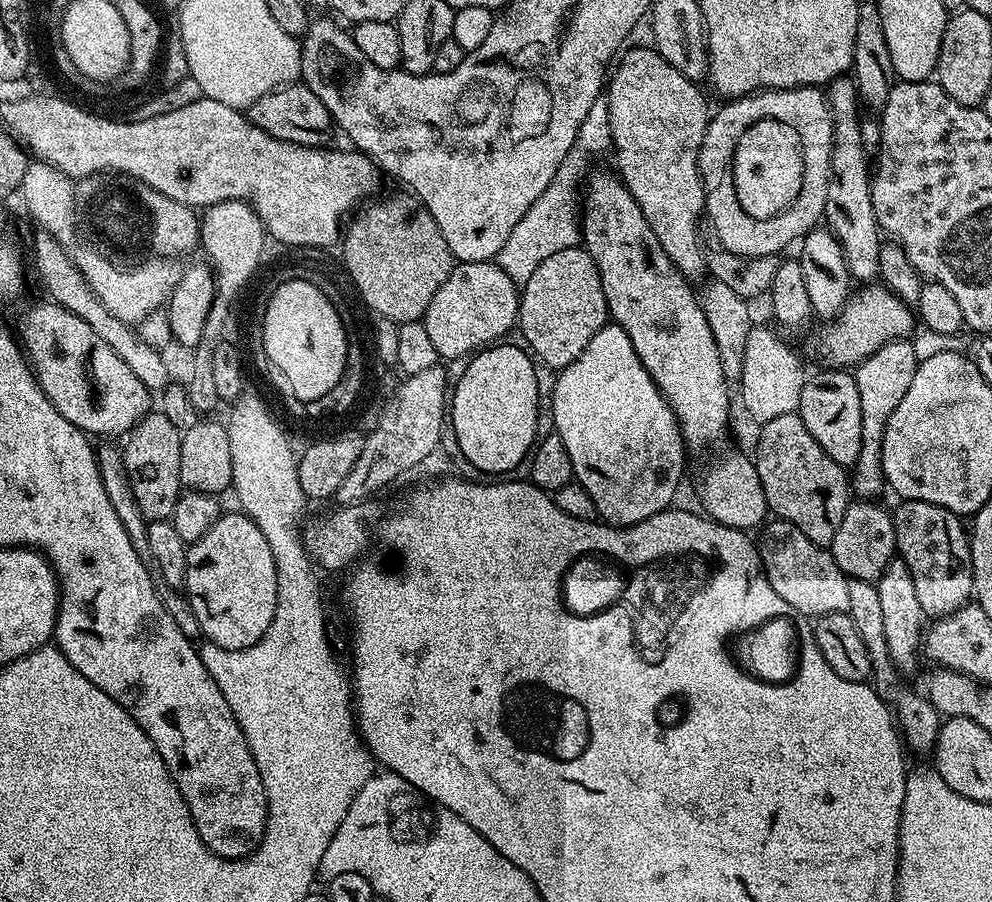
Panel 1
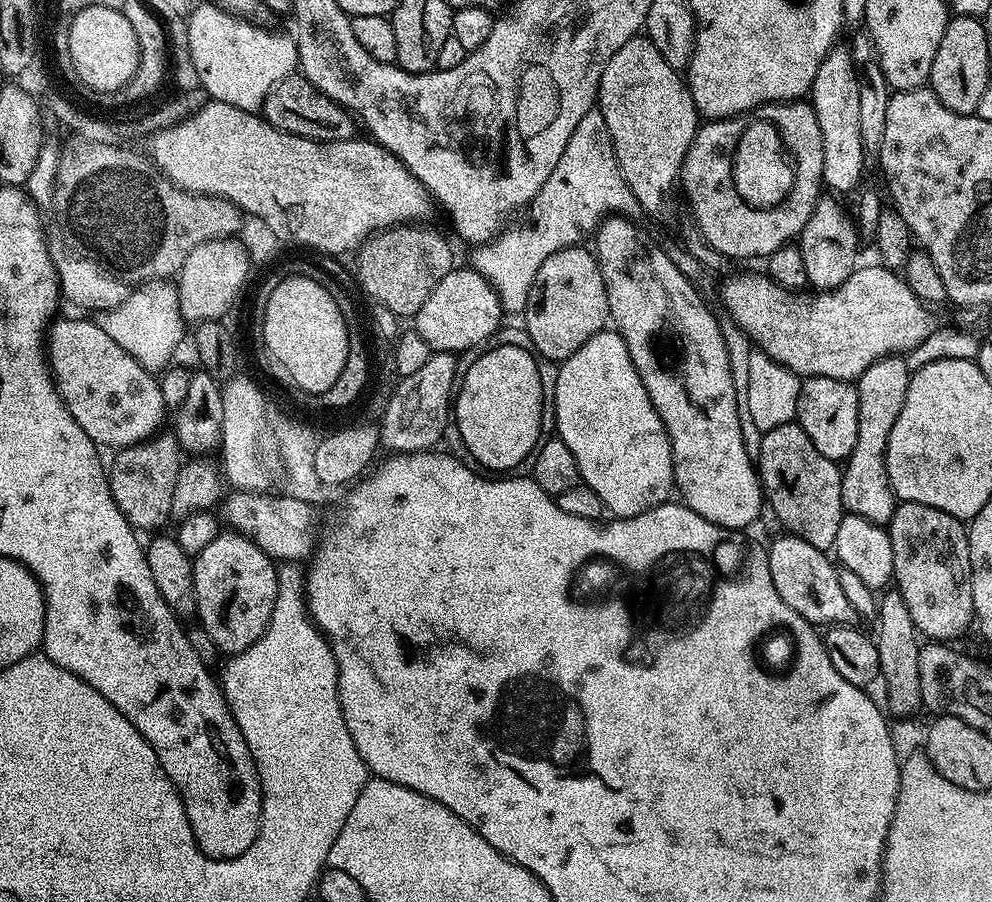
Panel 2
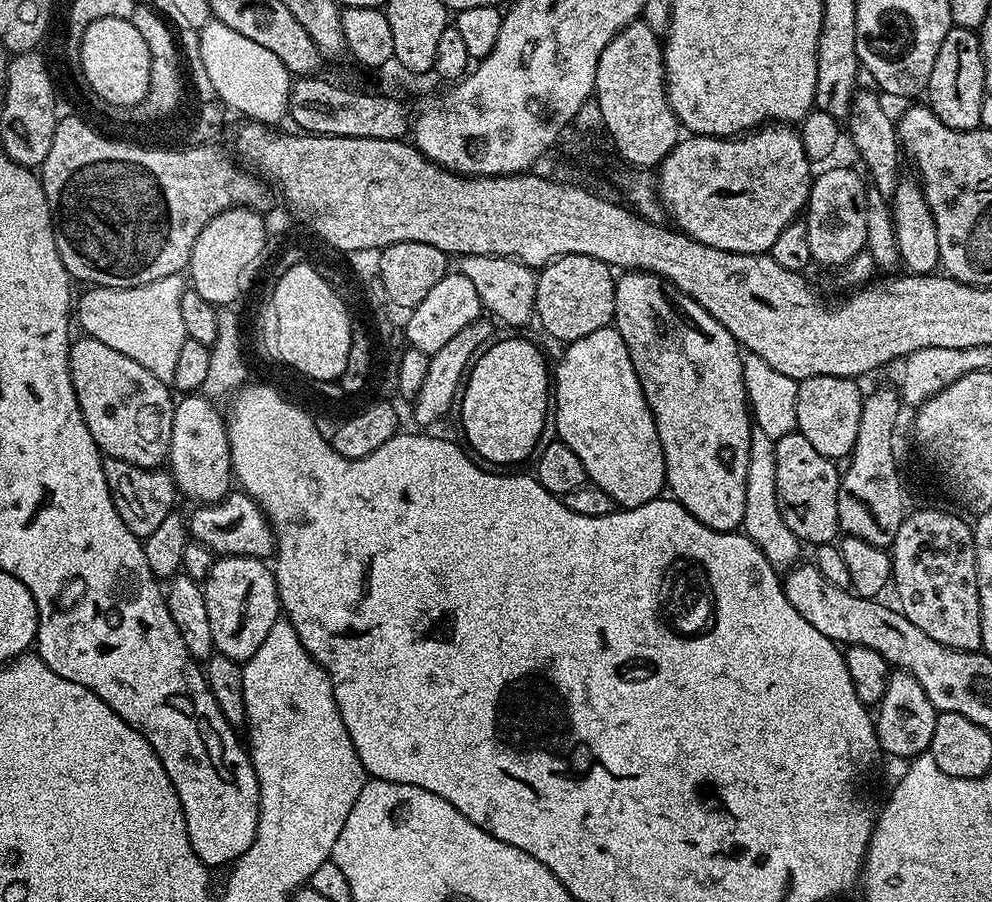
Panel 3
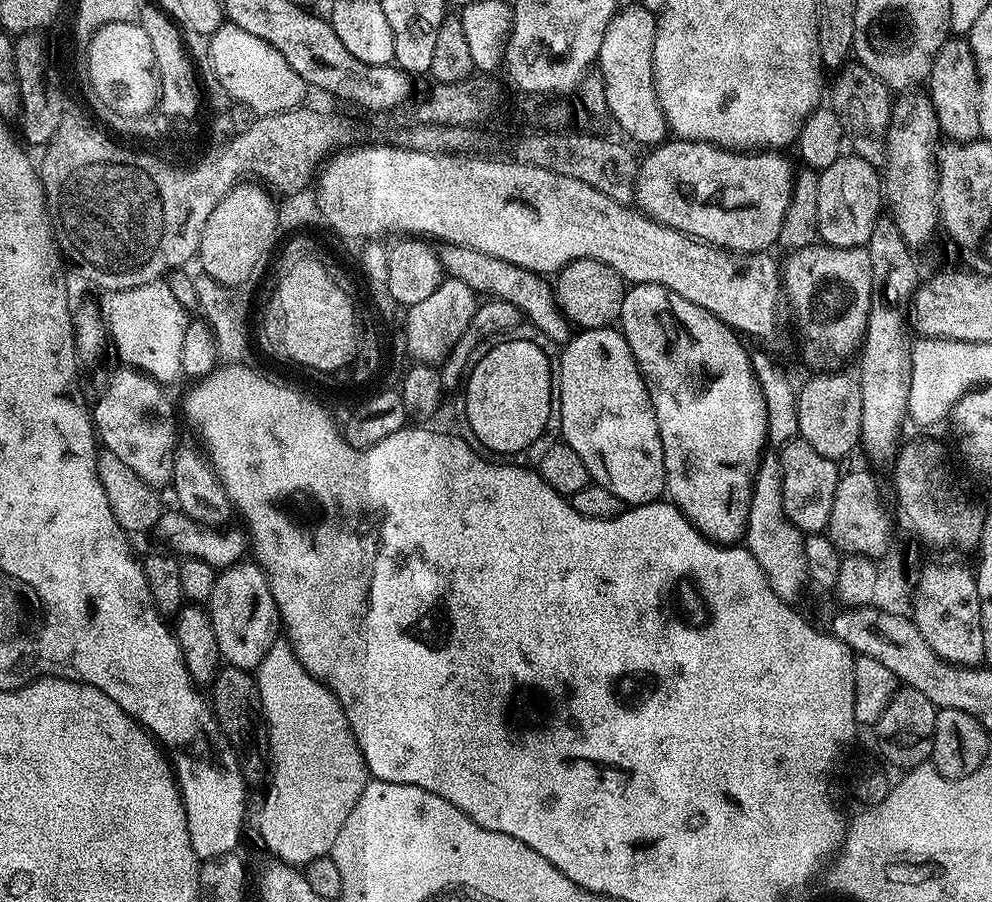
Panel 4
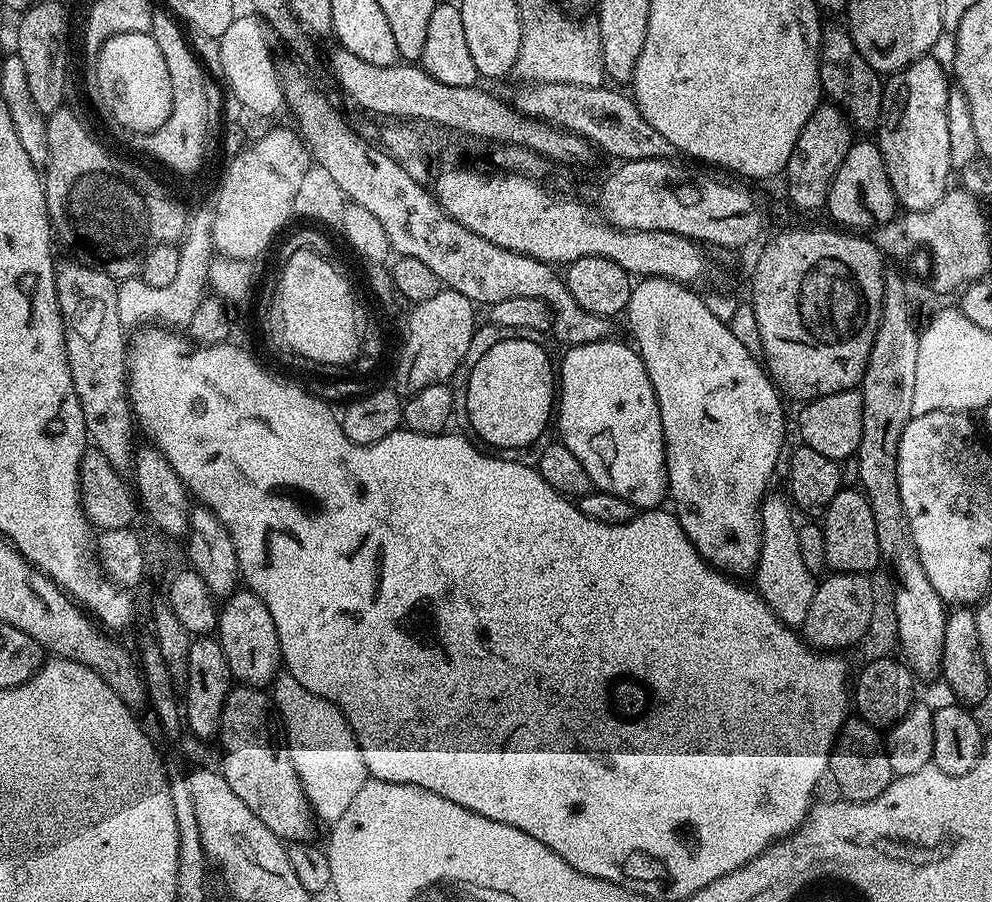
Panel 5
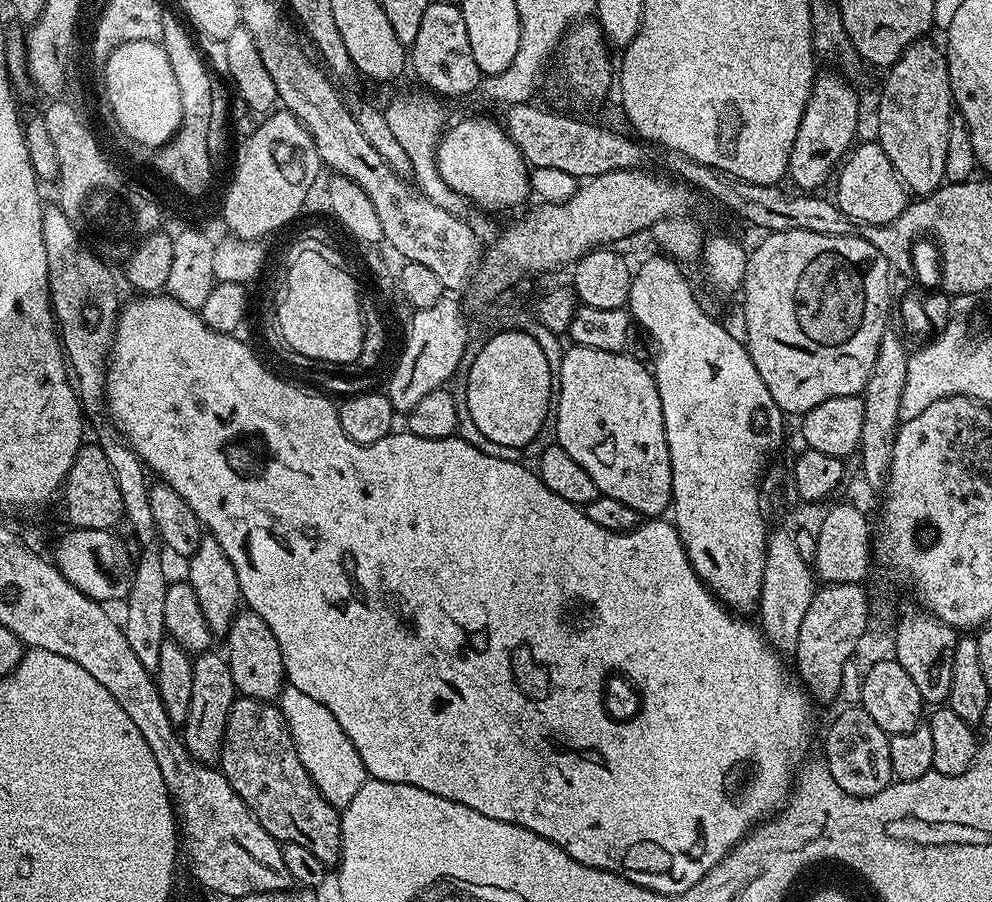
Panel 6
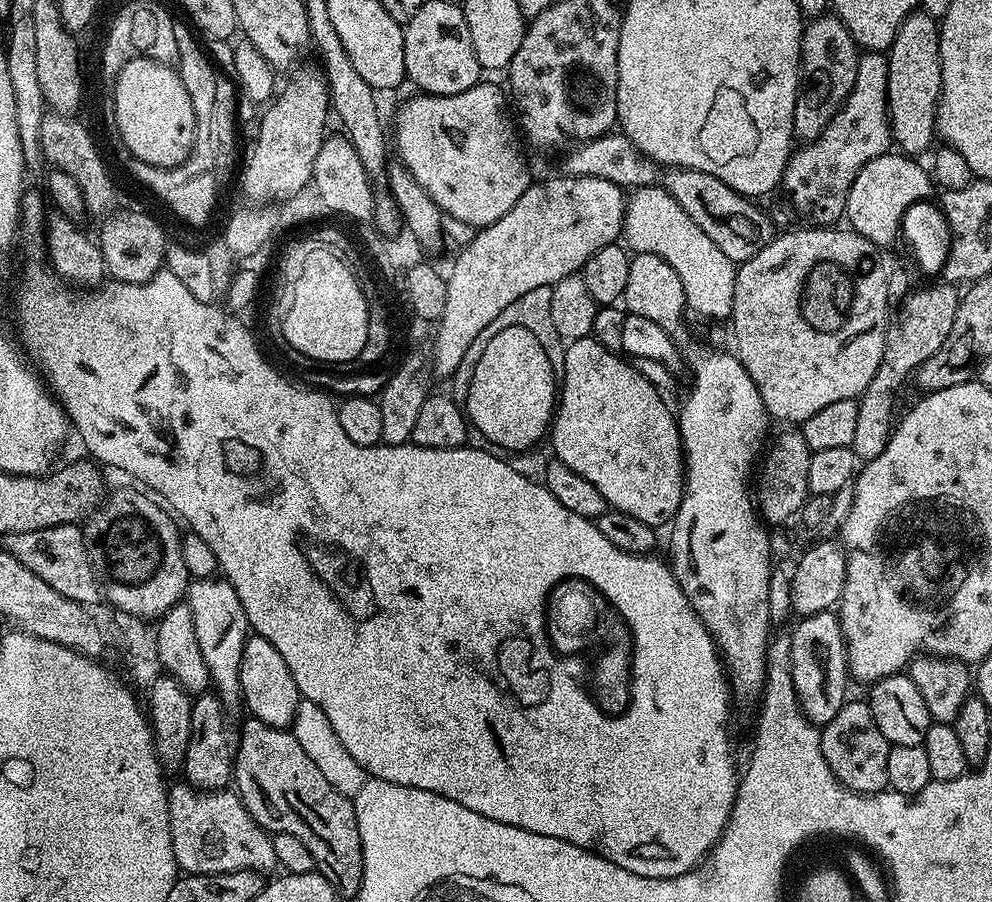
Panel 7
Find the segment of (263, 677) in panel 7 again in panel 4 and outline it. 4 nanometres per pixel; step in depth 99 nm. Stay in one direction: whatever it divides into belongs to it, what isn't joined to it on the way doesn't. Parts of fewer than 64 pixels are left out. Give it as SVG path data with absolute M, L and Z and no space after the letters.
M241 562L223 569L216 577L206 608L212 618L214 638L218 638L218 650L231 667L255 670L281 635L282 625L274 594L270 594L264 571L255 562Z

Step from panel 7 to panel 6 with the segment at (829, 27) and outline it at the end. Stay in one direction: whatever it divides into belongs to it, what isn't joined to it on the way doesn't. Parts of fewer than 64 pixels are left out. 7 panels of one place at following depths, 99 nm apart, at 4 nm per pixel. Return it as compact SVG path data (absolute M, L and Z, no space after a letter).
M835 70L817 71L816 78L812 82L812 97L806 102L806 110L802 114L802 122L798 126L798 138L794 138L794 146L790 150L787 174L787 179L793 180L796 183L793 185L805 194L815 193L828 179L828 183L833 179L838 165L848 155L857 139L855 136L856 127L860 124L860 100L852 88L855 87L849 80Z

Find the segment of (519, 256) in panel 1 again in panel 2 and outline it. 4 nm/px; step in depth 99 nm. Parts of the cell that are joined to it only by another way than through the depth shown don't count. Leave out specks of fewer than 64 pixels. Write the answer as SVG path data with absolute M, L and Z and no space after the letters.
M598 108L587 111L575 126L562 156L543 183L542 190L529 204L528 211L530 223L503 231L485 244L475 245L467 260L475 272L490 282L504 314L523 313L542 262L560 249L581 243L585 230L591 231L601 218L621 215L625 219L638 220L643 217L643 208L618 166L606 120Z

